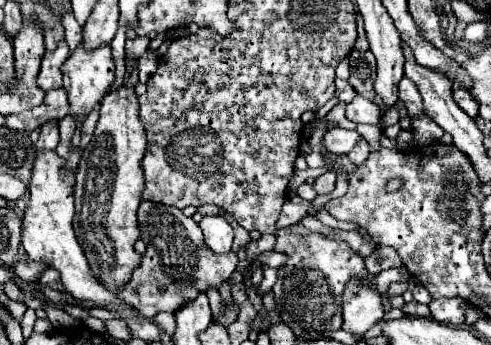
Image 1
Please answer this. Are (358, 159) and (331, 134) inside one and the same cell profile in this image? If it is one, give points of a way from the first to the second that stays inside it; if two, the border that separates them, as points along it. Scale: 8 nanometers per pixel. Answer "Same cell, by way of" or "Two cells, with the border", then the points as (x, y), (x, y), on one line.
Two cells, with the border (344, 157), (351, 150), (353, 150), (353, 148), (363, 139)

